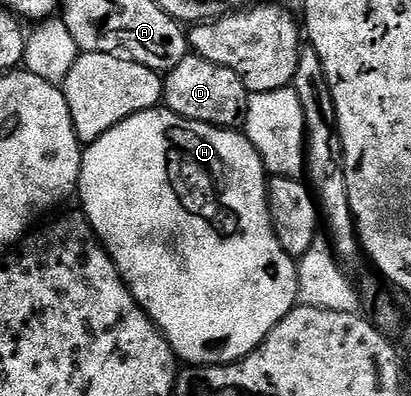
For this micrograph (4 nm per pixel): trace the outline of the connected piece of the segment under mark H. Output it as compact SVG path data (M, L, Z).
M163 105L126 117L118 125L114 125L114 129L102 133L102 137L98 137L83 148L78 188L80 203L84 206L82 214L88 220L96 238L106 249L106 253L114 261L134 301L164 334L181 364L214 367L222 363L237 363L239 359L247 357L255 347L260 346L265 337L290 314L293 307L297 306L300 297L298 289L300 272L297 260L291 259L286 249L282 249L268 212L269 178L258 149L254 149L254 145L243 130L215 127L202 121L190 121L186 117L178 117L178 113L169 111Z

